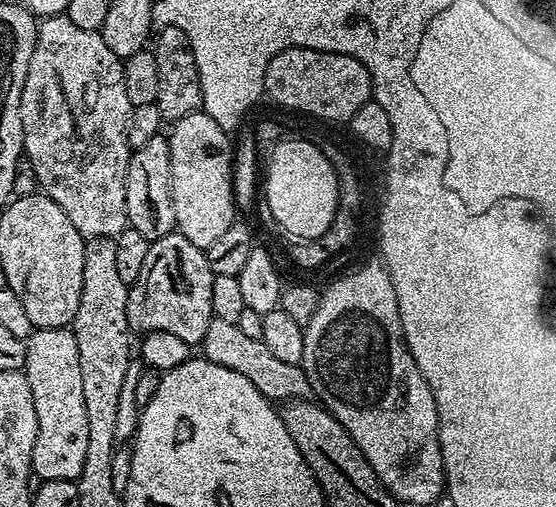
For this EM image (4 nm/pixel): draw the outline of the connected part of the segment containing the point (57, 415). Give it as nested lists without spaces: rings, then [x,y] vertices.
[[[40,327],[32,330],[25,340],[27,365],[25,374],[29,389],[33,389],[33,409],[37,409],[37,441],[33,445],[31,469],[39,481],[78,480],[85,469],[85,457],[89,453],[89,421],[85,418],[85,397],[81,390],[81,353],[77,353],[77,337],[66,327]]]

